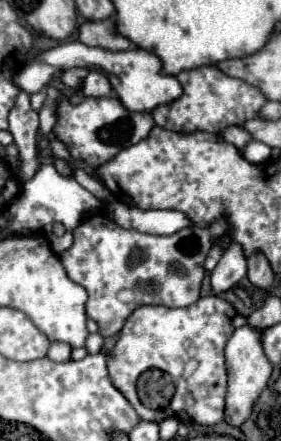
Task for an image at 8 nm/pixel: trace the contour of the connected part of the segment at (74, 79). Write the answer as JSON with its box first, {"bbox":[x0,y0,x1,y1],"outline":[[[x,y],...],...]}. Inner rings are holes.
{"bbox":[61,69,89,89],"outline":[[[67,69],[67,71],[63,71],[61,81],[63,81],[63,85],[67,85],[71,89],[77,89],[77,87],[81,87],[87,73],[89,73],[89,69]]]}

